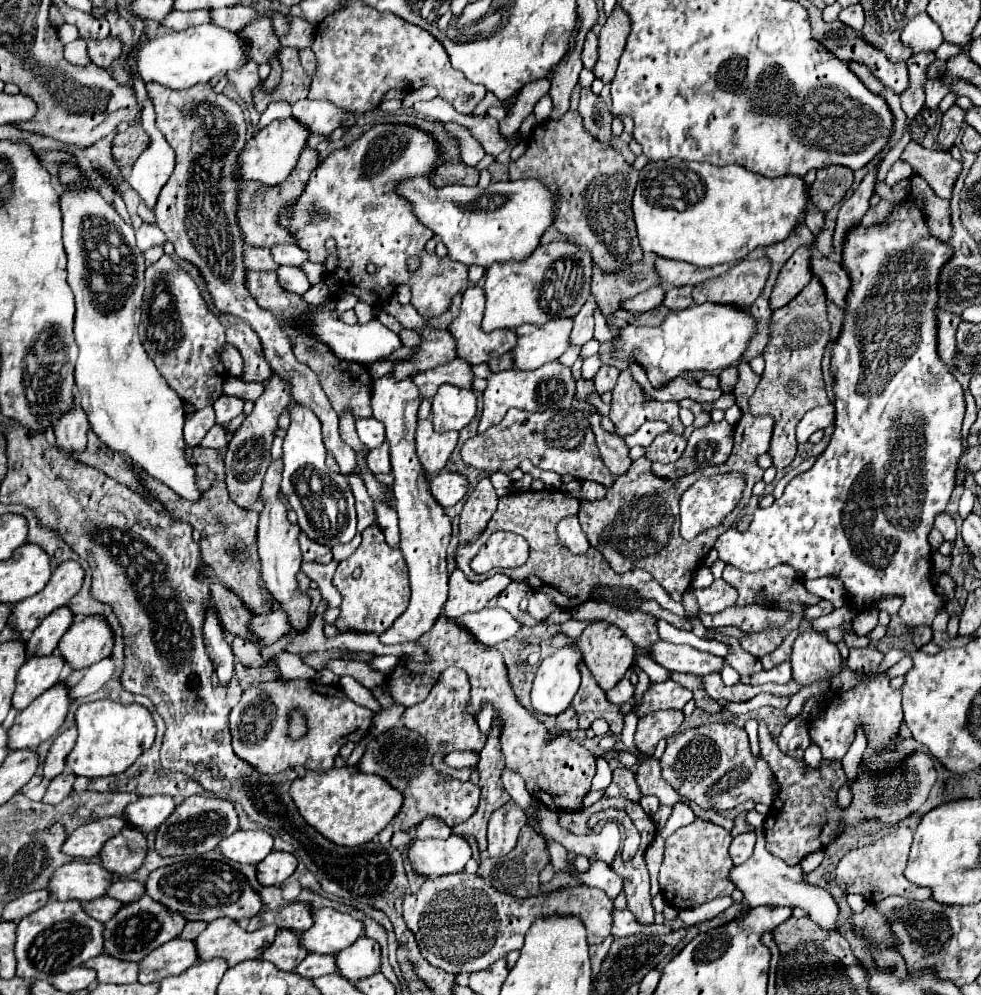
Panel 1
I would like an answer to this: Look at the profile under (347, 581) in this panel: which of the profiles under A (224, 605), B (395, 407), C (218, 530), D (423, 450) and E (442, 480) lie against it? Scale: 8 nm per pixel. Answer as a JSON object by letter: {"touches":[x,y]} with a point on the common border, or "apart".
{"A":"apart","B":{"touches":[410,590]},"C":"apart","D":"apart","E":"apart"}

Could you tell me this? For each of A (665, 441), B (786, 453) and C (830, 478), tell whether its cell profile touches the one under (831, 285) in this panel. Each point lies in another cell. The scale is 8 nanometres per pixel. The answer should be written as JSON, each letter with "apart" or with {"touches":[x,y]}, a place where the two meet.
{"A":"apart","B":{"touches":[822,286]},"C":{"touches":[849,281]}}

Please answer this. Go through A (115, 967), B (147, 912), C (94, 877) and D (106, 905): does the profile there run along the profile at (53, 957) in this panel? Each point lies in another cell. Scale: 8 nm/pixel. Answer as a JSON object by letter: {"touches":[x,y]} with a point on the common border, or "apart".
{"A":{"touches":[93,957]},"B":{"touches":[103,937]},"C":{"touches":[67,900]},"D":{"touches":[90,916]}}

